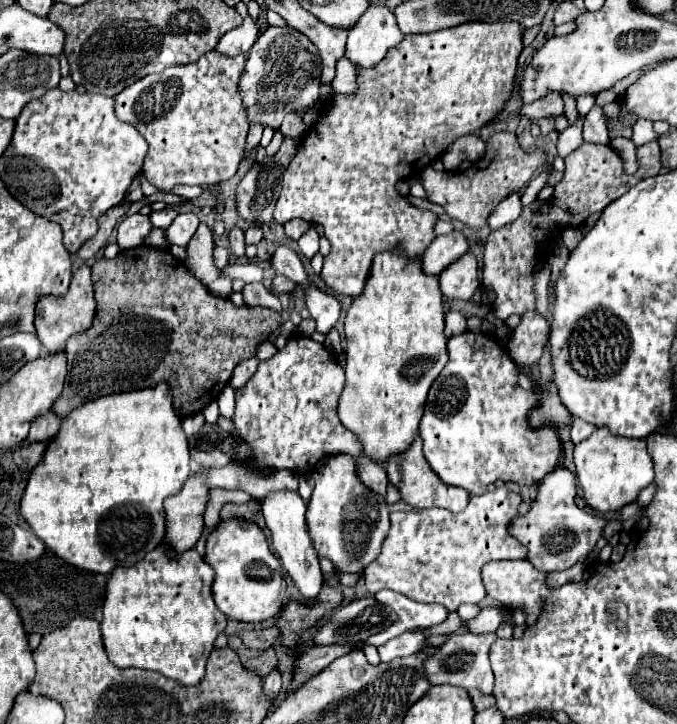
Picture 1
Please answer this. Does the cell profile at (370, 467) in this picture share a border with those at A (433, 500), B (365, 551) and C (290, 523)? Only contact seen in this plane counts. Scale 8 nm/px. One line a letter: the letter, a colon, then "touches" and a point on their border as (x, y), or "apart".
A: touches (386, 473)
B: touches (361, 482)
C: apart

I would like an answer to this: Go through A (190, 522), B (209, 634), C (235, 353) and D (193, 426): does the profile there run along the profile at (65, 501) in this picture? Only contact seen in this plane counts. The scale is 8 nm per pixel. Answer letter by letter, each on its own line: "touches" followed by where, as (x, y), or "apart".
A: touches (164, 501)
B: touches (135, 562)
C: touches (130, 391)
D: touches (182, 428)

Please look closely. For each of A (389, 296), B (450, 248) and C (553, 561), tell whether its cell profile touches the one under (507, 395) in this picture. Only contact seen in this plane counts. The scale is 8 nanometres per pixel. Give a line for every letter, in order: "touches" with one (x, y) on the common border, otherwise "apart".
A: touches (430, 387)
B: apart
C: touches (546, 473)

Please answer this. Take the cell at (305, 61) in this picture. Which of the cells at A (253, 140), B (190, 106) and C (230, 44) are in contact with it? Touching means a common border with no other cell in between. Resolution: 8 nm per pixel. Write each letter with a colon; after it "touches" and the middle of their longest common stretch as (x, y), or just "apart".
A: touches (258, 123)
B: touches (240, 95)
C: touches (254, 41)

